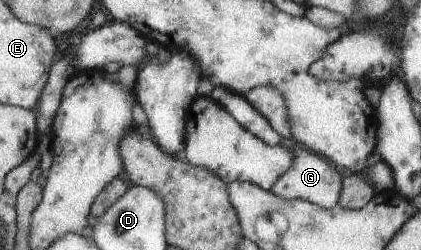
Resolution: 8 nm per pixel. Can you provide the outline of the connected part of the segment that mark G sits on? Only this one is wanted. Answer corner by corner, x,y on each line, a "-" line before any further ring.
297,144
289,151
293,155
291,167
282,176
279,176
270,191
281,199
302,199
322,208
331,209
338,205
340,189
342,188
340,173
320,155
312,154

